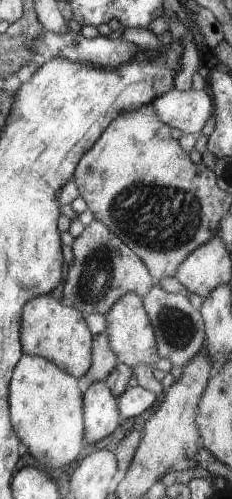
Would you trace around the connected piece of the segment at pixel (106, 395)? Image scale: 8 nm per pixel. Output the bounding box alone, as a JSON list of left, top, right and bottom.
[84,382,121,444]

